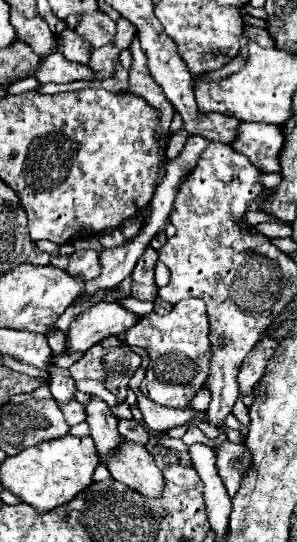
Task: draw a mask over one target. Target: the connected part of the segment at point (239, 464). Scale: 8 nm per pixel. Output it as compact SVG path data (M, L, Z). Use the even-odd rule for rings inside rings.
M222 442L214 446L214 450L216 450L218 476L222 478L228 496L232 498L236 494L244 468L248 468L248 452L244 452L242 444L232 444L232 442Z

